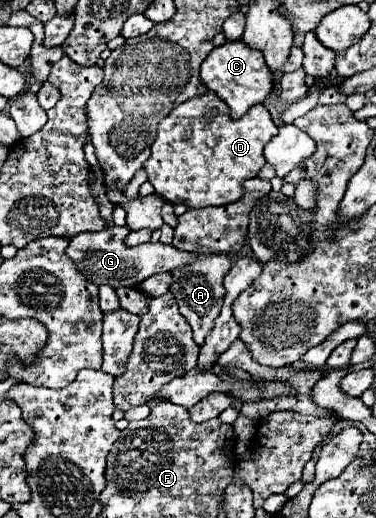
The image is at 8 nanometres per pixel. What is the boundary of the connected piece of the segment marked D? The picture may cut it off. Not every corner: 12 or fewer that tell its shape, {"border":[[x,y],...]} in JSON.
{"border":[[214,94],[160,124],[144,170],[156,194],[224,206],[278,134],[256,104],[240,120]]}

